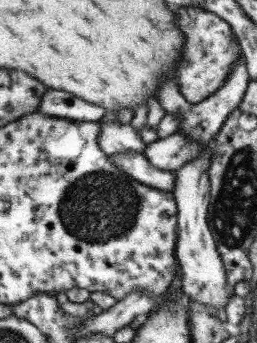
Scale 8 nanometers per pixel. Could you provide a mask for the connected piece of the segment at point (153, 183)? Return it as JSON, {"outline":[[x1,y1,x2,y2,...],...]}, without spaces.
{"outline":[[120,152,120,154,108,155,108,158,120,170,123,170,124,173,140,182,140,184,172,193,174,173,154,168,148,163,143,154,138,154,138,152]]}

